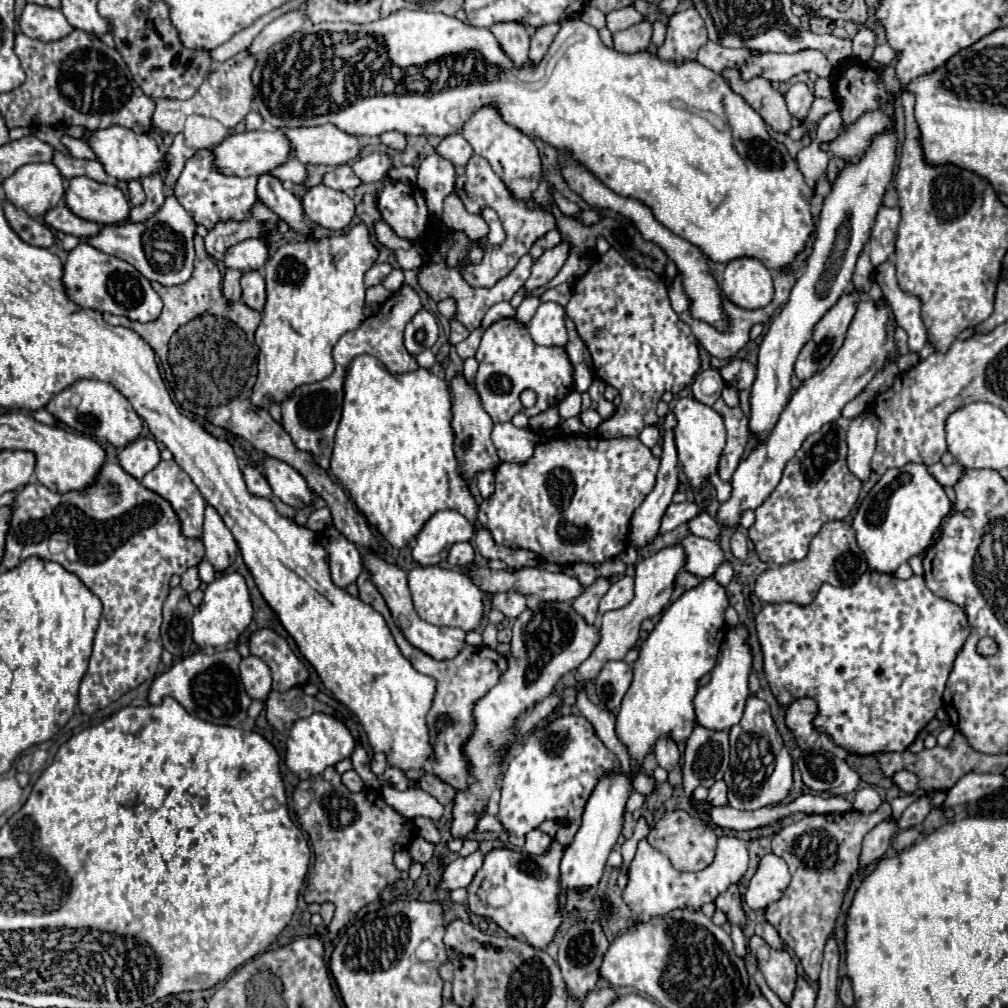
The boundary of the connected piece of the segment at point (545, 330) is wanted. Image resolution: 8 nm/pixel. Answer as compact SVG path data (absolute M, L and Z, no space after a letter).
M543 302L527 328L533 342L541 346L565 346L569 338L565 326L565 308L555 302Z

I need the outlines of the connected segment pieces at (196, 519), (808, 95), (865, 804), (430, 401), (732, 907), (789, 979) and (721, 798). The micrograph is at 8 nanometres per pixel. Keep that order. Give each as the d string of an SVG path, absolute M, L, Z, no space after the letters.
M161 460L143 476L141 484L171 502L181 518L185 536L201 538L205 500L189 474L175 460Z
M799 82L799 84L793 84L787 94L785 94L785 100L787 100L787 108L791 112L791 116L795 116L797 120L803 120L805 114L809 112L811 108L811 102L813 102L813 92L807 84Z
M865 786L861 790L857 790L855 794L855 802L853 802L853 808L859 810L859 812L875 812L879 806L881 806L881 796L877 794L875 788L871 786Z
M369 354L357 356L345 378L345 400L343 400L343 416L335 434L335 448L331 456L331 472L339 480L341 486L349 492L357 508L365 514L369 524L373 524L381 536L393 548L405 548L411 538L419 534L423 524L439 510L457 510L475 526L475 534L479 542L475 542L481 556L488 560L501 560L513 569L520 570L526 566L538 566L537 554L528 550L513 550L499 546L493 542L491 532L477 522L477 502L469 490L469 482L457 472L457 458L453 452L453 428L451 428L451 398L447 382L439 376L431 374L425 368L403 374L403 382L399 382L393 374L389 374L383 364Z
M729 886L727 892L723 892L717 900L715 900L715 906L727 914L727 920L739 928L745 928L745 922L747 922L747 916L745 916L745 910L743 910L743 904L741 904L741 894L737 890L737 886Z
M769 950L767 966L759 964L759 970L763 972L769 988L783 1000L783 1004L789 1004L797 980L797 968L791 960L787 950Z
M717 780L707 794L707 802L711 802L713 806L727 806L727 786L723 780Z

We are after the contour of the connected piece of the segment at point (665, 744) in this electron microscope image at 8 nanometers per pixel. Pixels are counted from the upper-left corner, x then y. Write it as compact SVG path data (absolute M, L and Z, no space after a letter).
M669 738L657 740L653 754L655 754L655 758L657 758L657 764L659 764L661 768L665 768L667 772L669 772L673 766L677 766L677 764L679 764L679 758L681 758L681 754L679 754L679 750L677 750L677 744L675 744L673 740L669 740Z

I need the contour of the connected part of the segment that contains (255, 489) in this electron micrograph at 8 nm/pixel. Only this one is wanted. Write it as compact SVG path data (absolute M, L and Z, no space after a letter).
M245 466L243 468L243 478L245 478L245 484L247 484L251 494L261 496L261 498L271 498L271 488L269 488L265 476L257 468Z

